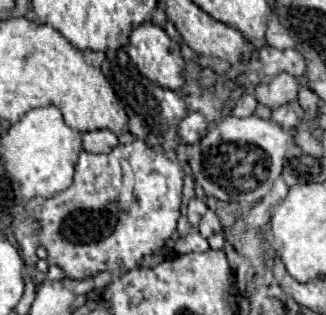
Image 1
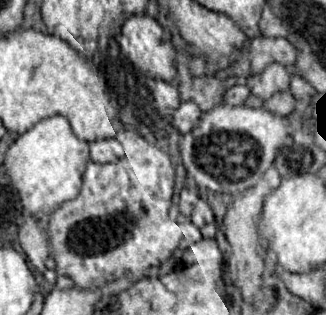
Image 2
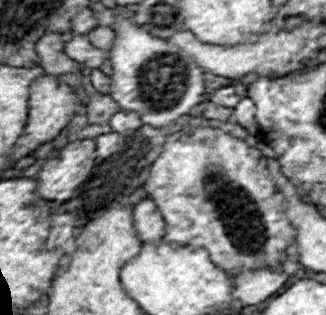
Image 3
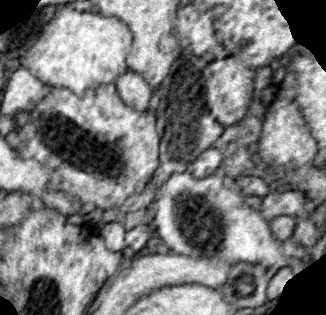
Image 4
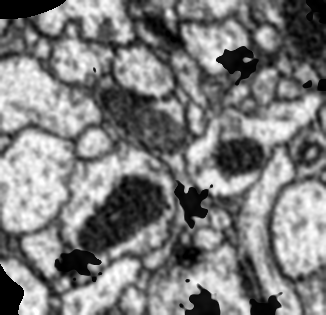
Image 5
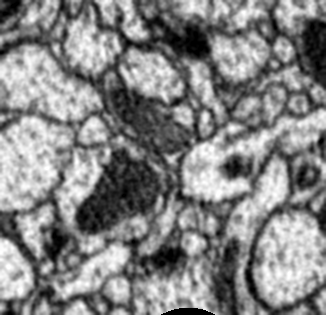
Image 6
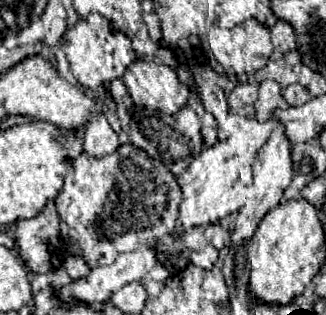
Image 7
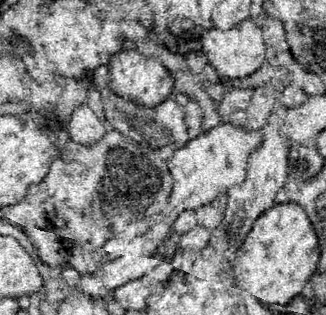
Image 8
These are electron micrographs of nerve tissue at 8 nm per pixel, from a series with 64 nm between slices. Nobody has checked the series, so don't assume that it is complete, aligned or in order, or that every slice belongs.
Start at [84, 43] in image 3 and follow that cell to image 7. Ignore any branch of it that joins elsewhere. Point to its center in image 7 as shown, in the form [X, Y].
[269, 93]

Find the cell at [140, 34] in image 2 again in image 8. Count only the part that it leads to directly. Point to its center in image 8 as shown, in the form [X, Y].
[131, 76]

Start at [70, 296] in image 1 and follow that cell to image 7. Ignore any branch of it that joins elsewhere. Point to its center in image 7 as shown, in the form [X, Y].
[129, 267]

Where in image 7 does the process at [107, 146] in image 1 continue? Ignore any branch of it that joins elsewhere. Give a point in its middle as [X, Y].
[99, 139]

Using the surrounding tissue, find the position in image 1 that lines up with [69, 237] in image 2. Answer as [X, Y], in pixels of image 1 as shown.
[61, 227]

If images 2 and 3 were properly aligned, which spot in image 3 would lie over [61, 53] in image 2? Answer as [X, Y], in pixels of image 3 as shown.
[64, 283]

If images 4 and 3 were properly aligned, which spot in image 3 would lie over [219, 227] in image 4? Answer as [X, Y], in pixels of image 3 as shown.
[148, 69]

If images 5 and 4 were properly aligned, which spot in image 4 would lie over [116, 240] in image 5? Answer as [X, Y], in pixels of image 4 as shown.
[65, 156]

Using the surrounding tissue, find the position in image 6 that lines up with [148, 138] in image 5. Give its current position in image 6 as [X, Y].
[148, 135]

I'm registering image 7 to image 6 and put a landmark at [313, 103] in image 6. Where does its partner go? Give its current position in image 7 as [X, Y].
[308, 96]

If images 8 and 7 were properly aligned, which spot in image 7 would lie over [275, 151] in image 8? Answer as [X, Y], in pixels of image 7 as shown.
[280, 147]

